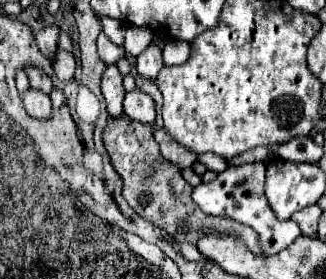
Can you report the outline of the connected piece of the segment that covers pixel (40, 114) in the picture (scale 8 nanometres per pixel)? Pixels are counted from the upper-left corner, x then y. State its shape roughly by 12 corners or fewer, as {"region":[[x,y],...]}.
{"region":[[28,90],[24,96],[26,112],[40,122],[52,118],[50,98]]}

